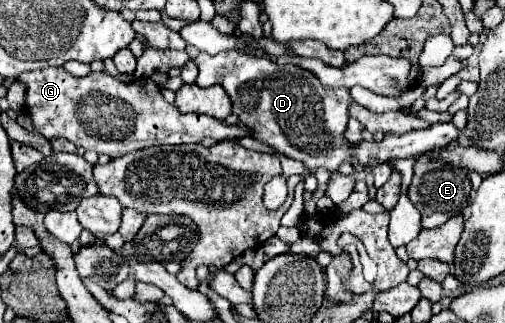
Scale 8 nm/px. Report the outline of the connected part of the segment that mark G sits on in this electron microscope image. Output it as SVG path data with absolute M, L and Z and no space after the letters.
M48 67L40 71L30 71L22 73L18 77L28 87L26 93L26 107L32 117L34 129L42 133L44 137L66 137L72 141L76 147L84 147L86 151L96 151L96 153L106 153L110 157L126 155L150 145L188 145L200 143L205 137L210 137L215 141L242 139L250 137L248 129L240 125L228 125L226 121L208 117L208 115L184 115L176 109L176 105L168 105L166 99L162 97L160 87L152 79L136 79L132 83L122 83L108 73L90 73L86 77L74 77L62 67Z

